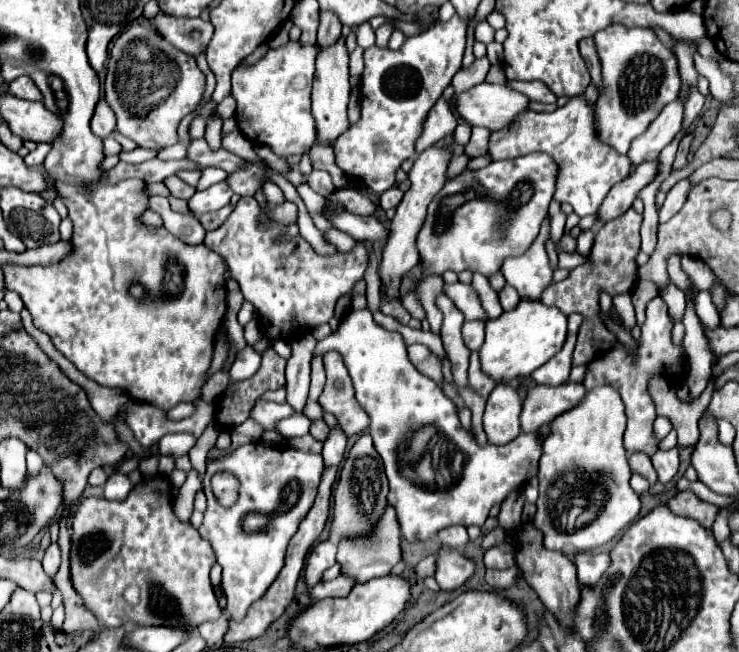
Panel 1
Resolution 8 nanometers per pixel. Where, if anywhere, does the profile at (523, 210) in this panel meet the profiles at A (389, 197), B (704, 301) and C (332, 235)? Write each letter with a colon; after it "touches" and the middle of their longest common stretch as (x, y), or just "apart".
A: apart
B: apart
C: apart

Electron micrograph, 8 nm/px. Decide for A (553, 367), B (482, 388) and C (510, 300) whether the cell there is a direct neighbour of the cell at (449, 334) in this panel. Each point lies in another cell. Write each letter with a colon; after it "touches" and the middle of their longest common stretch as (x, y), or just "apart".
A: apart
B: touches (467, 369)
C: apart

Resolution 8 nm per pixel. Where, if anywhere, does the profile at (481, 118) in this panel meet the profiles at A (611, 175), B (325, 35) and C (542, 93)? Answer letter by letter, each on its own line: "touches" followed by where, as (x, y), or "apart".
A: touches (510, 121)
B: apart
C: touches (517, 91)

